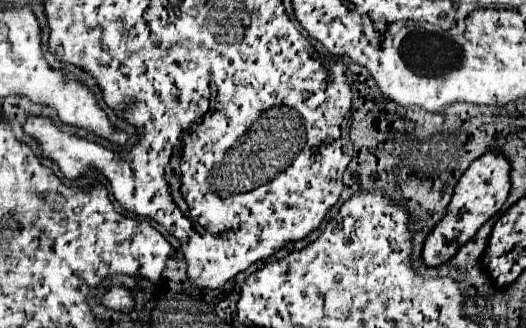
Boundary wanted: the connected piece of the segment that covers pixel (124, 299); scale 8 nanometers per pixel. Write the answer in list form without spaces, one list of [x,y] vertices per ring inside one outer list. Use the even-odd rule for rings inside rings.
[[[112,286],[112,288],[104,294],[102,302],[104,302],[106,306],[114,308],[114,310],[122,310],[122,312],[132,310],[132,296],[130,296],[130,292],[128,292],[126,288],[122,288],[122,286]]]

